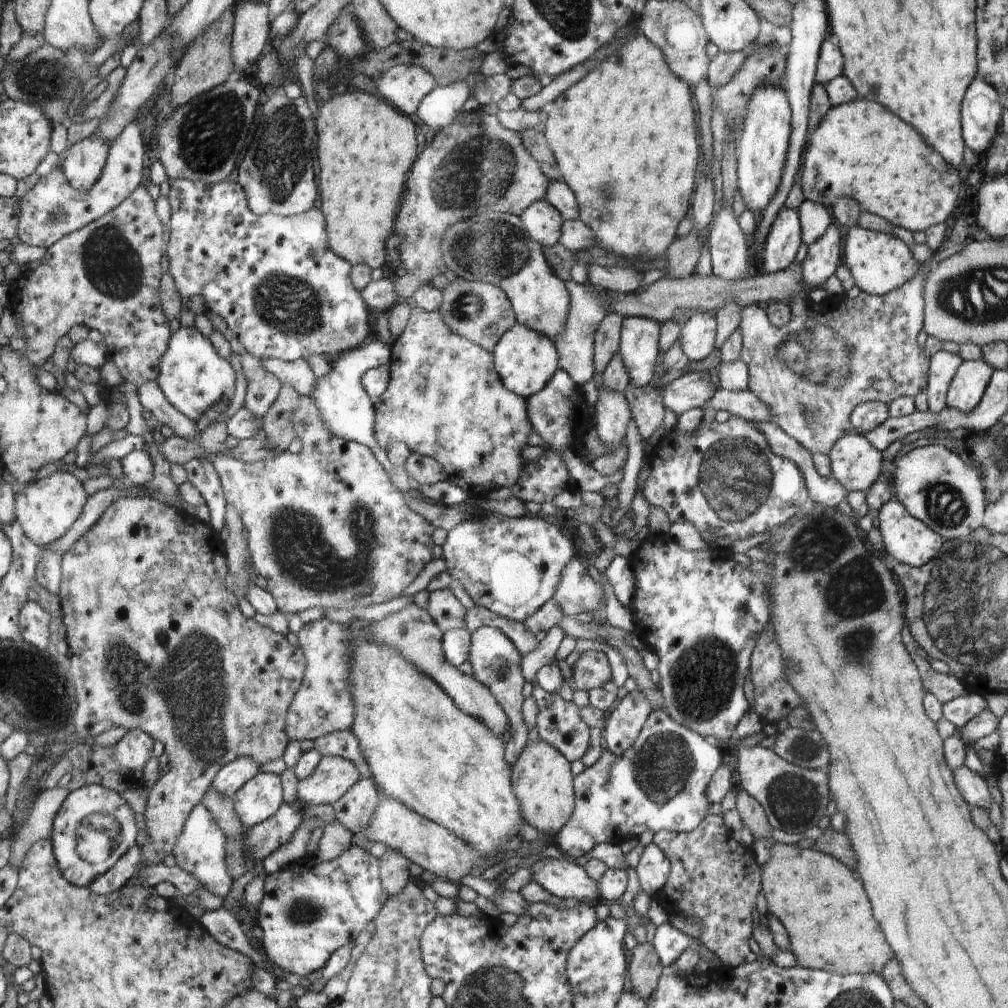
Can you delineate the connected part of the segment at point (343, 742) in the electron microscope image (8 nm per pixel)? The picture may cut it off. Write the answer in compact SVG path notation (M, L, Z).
M340 730L336 733L326 734L314 741L314 749L323 756L335 756L354 762L359 768L360 774L365 778L371 778L370 768L366 764L366 758L360 750L358 738L348 730Z

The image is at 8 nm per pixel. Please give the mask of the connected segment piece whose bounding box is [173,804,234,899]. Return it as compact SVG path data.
M204 804L198 805L192 812L184 834L180 838L180 842L176 844L173 855L177 859L178 865L182 866L184 870L188 870L190 874L194 874L202 887L210 894L226 898L232 892L232 874L230 874L230 866L228 866L228 836L222 830L220 822L214 818L212 810Z

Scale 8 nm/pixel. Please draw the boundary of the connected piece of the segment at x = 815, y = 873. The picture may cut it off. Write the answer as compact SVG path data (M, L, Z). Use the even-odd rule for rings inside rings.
M774 843L770 848L770 860L762 867L762 892L768 902L770 914L784 925L790 936L790 951L796 958L797 965L832 971L834 974L881 974L882 968L894 958L894 951L878 922L872 916L870 900L862 888L862 882L832 855L819 850L805 851L800 846Z

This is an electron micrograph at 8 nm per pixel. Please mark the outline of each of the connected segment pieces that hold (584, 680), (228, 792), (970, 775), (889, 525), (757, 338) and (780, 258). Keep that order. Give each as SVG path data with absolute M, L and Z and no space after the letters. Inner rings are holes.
M587 650L581 652L580 658L572 666L574 684L580 690L592 690L604 686L611 678L611 664L606 654Z
M238 758L219 772L213 787L224 796L236 798L236 794L261 770L262 767L258 766L252 758Z
M962 764L958 770L954 771L954 775L960 794L963 795L971 808L974 806L990 808L990 804L992 804L990 788L976 771L972 771Z
M895 498L890 499L880 508L878 519L880 524L877 529L882 535L885 553L892 556L896 562L918 568L932 561L943 550L945 541L940 534L936 534L935 530L926 526L924 522L920 522L919 518L916 518L903 503Z
M924 262L920 272L898 289L882 296L860 291L856 298L842 299L832 310L810 297L806 301L795 299L788 303L790 322L780 328L772 326L766 311L756 304L743 307L739 324L742 336L739 360L748 367L748 389L764 404L768 404L776 425L798 441L806 451L828 455L836 440L843 438L852 427L851 414L856 406L868 401L880 401L889 405L900 396L914 398L927 388L929 356L920 352L917 338L923 330L924 286L930 270L928 263ZM825 311L830 311L831 317L826 326L819 324L817 319Z
M782 207L763 244L759 269L768 274L776 274L787 269L795 262L796 253L803 242L802 234L803 226L800 226L799 211Z

